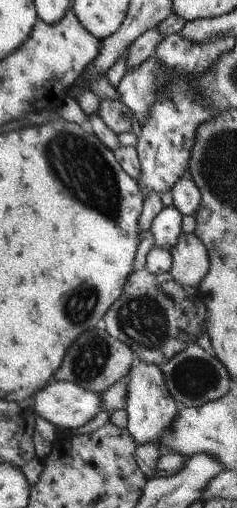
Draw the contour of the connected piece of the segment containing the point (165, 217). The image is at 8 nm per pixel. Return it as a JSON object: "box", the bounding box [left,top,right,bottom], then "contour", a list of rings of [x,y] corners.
{"box":[149,207,182,250],"contour":[[[164,207],[151,221],[149,231],[154,239],[153,245],[169,250],[175,243],[176,238],[181,234],[180,220],[182,214],[174,207]]]}

